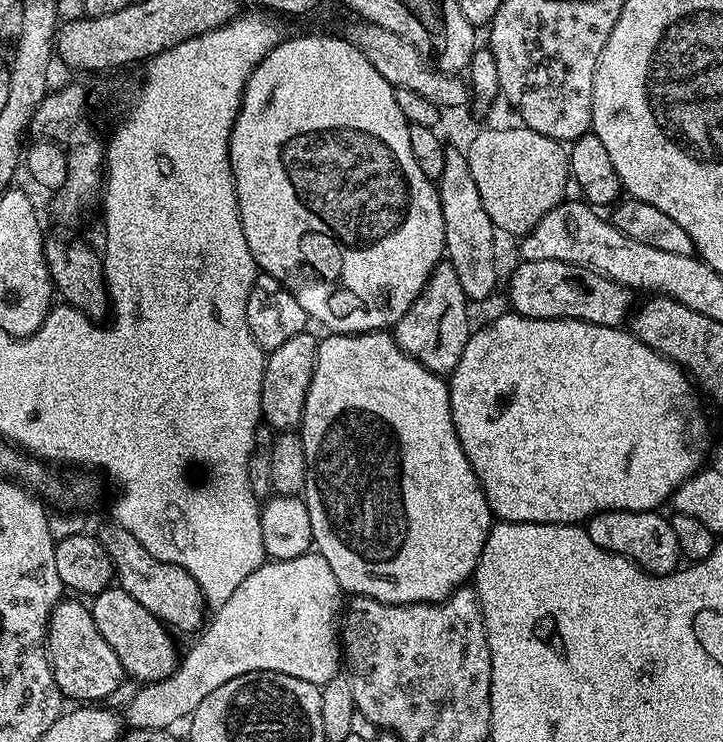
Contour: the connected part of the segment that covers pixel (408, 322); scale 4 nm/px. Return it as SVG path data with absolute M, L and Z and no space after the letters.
M447 262L440 263L428 279L428 285L424 287L420 297L394 325L397 347L410 359L417 360L423 368L428 368L431 372L452 373L462 358L462 350L466 350L466 342L470 335L468 307L470 301L462 290L462 282L458 282L454 266Z

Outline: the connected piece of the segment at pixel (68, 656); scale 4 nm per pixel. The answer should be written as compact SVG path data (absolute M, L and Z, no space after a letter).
M72 599L76 600L56 600L48 615L48 664L52 667L54 682L65 697L73 696L76 702L104 702L115 690L116 679L125 675L124 667L118 662L118 654L110 650L106 638L102 638L91 607L83 599Z

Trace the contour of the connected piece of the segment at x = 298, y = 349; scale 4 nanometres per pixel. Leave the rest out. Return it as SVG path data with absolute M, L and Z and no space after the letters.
M305 330L294 334L288 342L282 342L274 351L267 353L260 391L260 410L276 430L290 430L299 425L304 416L304 403L310 390L310 382L316 365L317 337Z

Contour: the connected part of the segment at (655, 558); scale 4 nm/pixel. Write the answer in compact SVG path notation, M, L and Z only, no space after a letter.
M659 511L650 512L599 512L587 521L586 530L594 542L607 552L618 554L632 561L638 568L653 576L666 576L677 571L682 557L678 538L672 529L671 519L666 515L659 516Z

